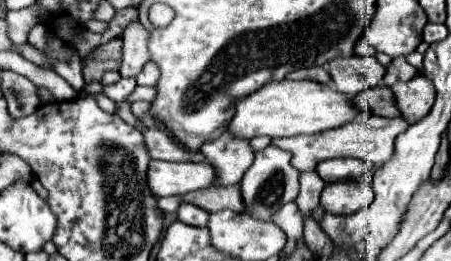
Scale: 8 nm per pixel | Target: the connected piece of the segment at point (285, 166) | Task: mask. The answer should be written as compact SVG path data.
M275 145L265 147L263 151L255 153L255 161L249 167L249 171L241 179L241 191L243 191L243 201L253 217L259 219L271 219L271 213L279 211L281 203L295 201L297 191L299 191L299 171L291 165L289 151L279 149Z

